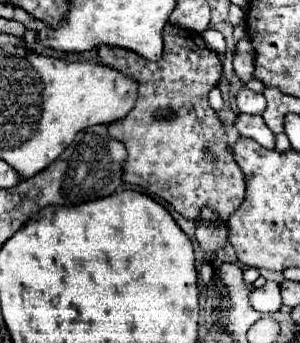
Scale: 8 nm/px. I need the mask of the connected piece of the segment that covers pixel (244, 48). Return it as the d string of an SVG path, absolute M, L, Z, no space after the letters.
M246 36L238 42L238 52L234 54L234 70L244 82L248 82L252 78L252 72L254 72L254 48L250 46L250 40Z

